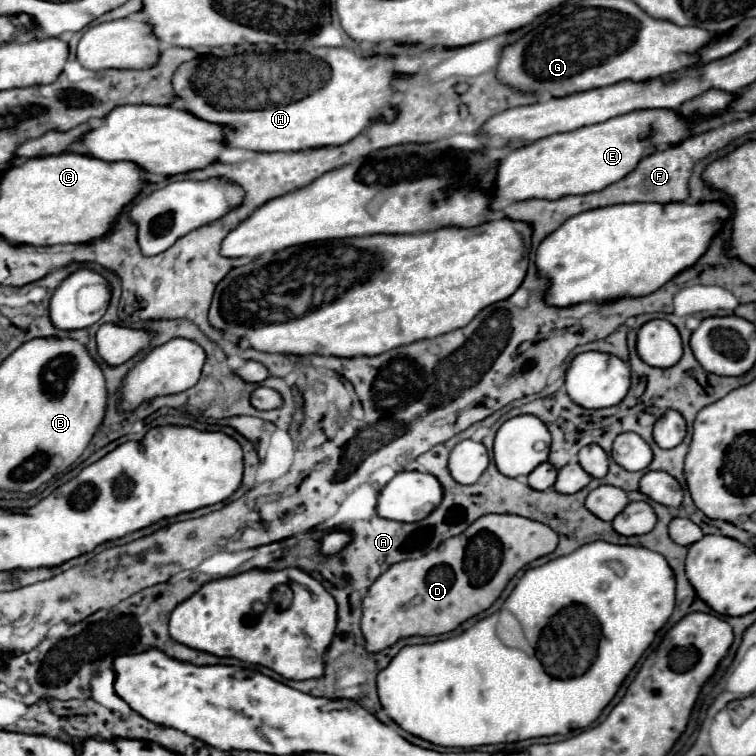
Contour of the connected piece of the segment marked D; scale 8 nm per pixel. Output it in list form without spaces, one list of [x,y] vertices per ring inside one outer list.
[[[485,514],[483,518],[475,520],[463,534],[449,538],[447,542],[441,542],[441,546],[431,550],[429,554],[415,560],[403,560],[393,564],[371,584],[367,596],[363,598],[361,630],[367,642],[367,650],[379,652],[405,636],[437,636],[455,630],[469,618],[487,610],[501,596],[507,582],[523,566],[527,566],[529,562],[541,556],[551,554],[557,548],[557,540],[559,536],[549,526],[543,526],[541,522],[523,516],[513,516],[513,514],[507,516]]]

